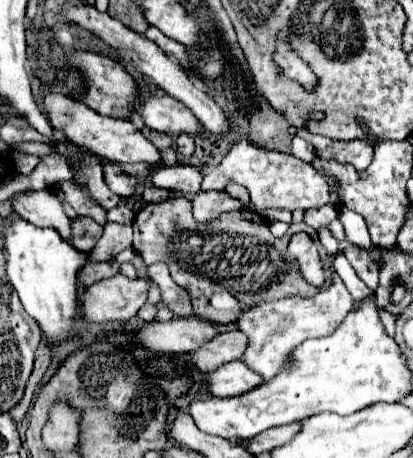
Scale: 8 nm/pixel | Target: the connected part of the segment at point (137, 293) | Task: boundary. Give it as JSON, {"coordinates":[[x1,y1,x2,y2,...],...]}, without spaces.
{"coordinates":[[117,274,107,280,99,280,81,294,81,308,87,320,131,320,139,308,147,302,149,282,143,278,127,278]]}

